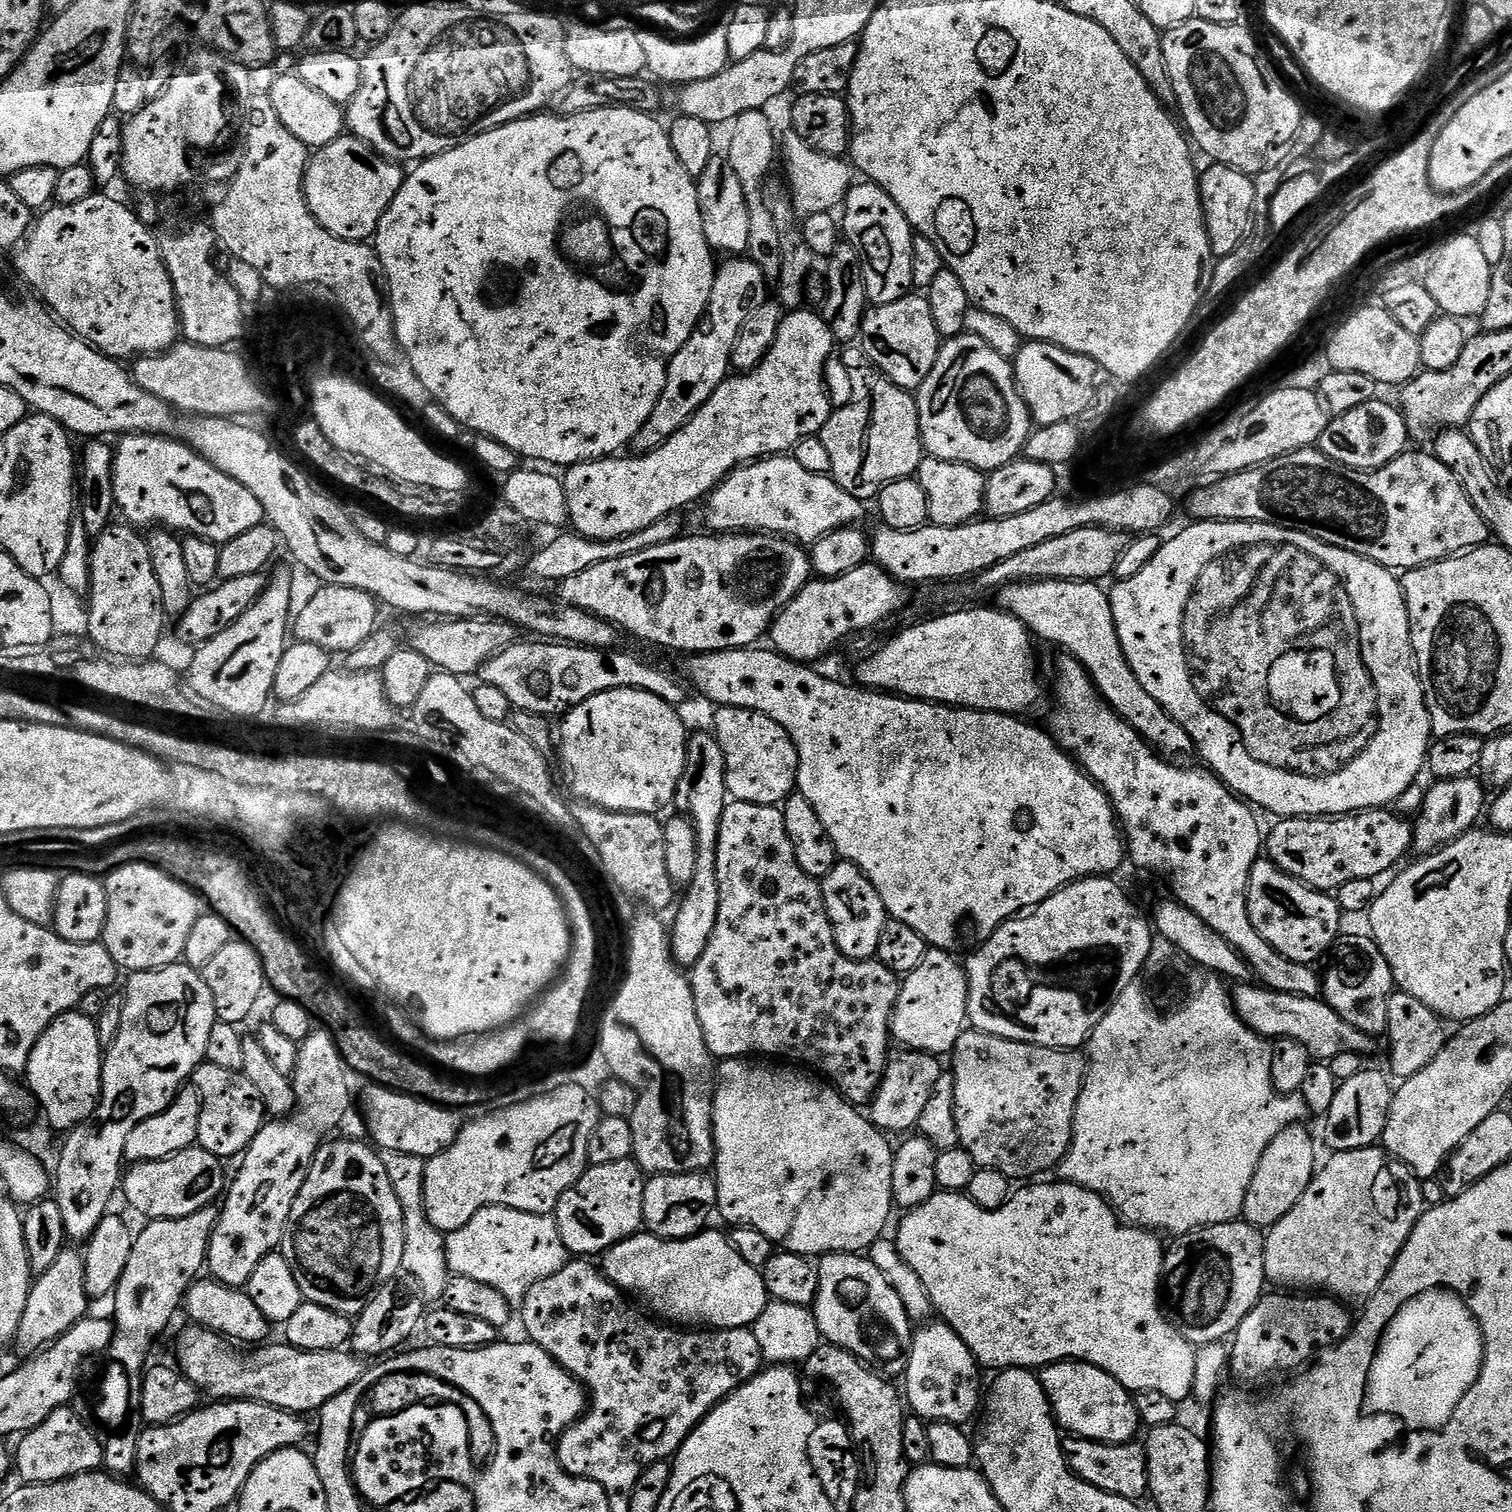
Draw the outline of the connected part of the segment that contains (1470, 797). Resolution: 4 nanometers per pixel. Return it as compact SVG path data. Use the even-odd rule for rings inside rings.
M1475 775L1437 780L1431 786L1433 788L1425 794L1424 801L1420 804L1420 817L1415 817L1412 829L1412 852L1420 858L1432 855L1462 834L1473 831L1477 827L1476 819L1486 812L1486 789Z

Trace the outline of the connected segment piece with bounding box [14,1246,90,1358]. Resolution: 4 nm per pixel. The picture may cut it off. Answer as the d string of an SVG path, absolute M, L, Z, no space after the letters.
M65 1246L58 1254L58 1259L50 1265L50 1270L39 1273L33 1279L32 1289L26 1298L26 1310L22 1313L22 1322L18 1322L18 1334L14 1341L14 1348L25 1352L25 1357L31 1358L43 1352L49 1344L54 1344L56 1339L66 1334L66 1330L89 1315L90 1297L86 1290L84 1254L72 1248L75 1247Z

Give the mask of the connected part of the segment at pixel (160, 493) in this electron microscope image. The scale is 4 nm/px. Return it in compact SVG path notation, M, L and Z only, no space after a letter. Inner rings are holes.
M124 434L119 440L120 445L117 443L114 448L114 498L119 515L137 529L159 526L223 546L238 538L238 534L265 523L258 498L188 444L171 436L143 434Z

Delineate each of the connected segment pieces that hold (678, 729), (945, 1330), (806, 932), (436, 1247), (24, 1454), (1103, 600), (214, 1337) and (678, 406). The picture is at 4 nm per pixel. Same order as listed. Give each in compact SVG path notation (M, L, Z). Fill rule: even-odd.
M619 688L618 690L606 690L602 694L594 694L586 702L582 702L577 708L572 708L559 721L560 734L558 730L558 752L560 748L560 760L564 763L564 772L572 783L572 792L577 801L585 804L596 804L605 808L607 812L633 812L634 814L646 814L656 816L660 814L667 804L671 805L676 798L678 782L682 778L682 770L686 766L686 746L690 735L689 729L684 729L685 721L671 704L667 704L662 698L658 698L649 692L634 690L633 688Z
M932 1318L921 1323L913 1331L912 1344L906 1355L908 1366L902 1373L902 1392L906 1397L907 1407L921 1420L964 1426L975 1412L977 1415L981 1411L981 1365L977 1364L966 1342L962 1342L956 1331L943 1320Z
M732 800L725 804L716 847L716 877L720 895L718 922L714 922L714 934L710 934L706 954L702 954L702 958L690 970L694 1010L698 1014L698 1026L702 1026L702 1038L706 1042L708 1053L717 1061L785 1056L788 1059L785 1061L795 1062L797 1065L809 1064L810 1067L817 1068L821 1072L817 1073L845 1100L857 1106L871 1105L872 1097L880 1088L880 1079L884 1077L884 1064L890 1055L888 1044L890 1045L892 1011L900 993L901 977L886 970L886 966L882 966L875 958L850 960L846 954L842 954L842 950L834 938L832 923L824 905L824 889L821 881L808 876L802 870L802 866L798 866L798 858L794 858L794 846L790 846L790 838L786 834L784 814L779 807L758 806L741 800Z
M381 1151L383 1166L387 1177L394 1187L394 1194L398 1197L398 1204L402 1208L403 1216L403 1266L401 1271L410 1274L417 1282L422 1293L421 1297L430 1304L439 1303L445 1294L446 1282L449 1278L448 1259L446 1258L446 1238L426 1218L424 1184L425 1166L423 1157L406 1155L396 1151Z
M71 1407L54 1410L42 1426L34 1426L34 1430L19 1437L20 1445L14 1448L14 1468L17 1473L20 1471L21 1481L24 1484L53 1484L71 1476L97 1471L102 1465L102 1440L91 1430L72 1412Z
M1025 580L1023 584L1007 584L1002 586L995 593L995 603L998 605L1000 611L1009 612L1010 615L1018 622L1022 622L1025 628L1032 633L1037 641L1045 640L1048 644L1057 644L1067 655L1071 656L1073 660L1077 660L1084 669L1088 672L1088 676L1092 680L1092 684L1099 692L1101 700L1106 701L1116 713L1124 719L1127 724L1133 728L1137 734L1141 736L1151 748L1155 748L1165 760L1173 762L1188 762L1184 760L1193 759L1194 749L1192 747L1192 739L1190 734L1186 734L1186 730L1178 722L1174 722L1174 718L1170 718L1170 714L1166 714L1166 710L1162 710L1162 706L1158 706L1158 702L1154 702L1154 698L1150 698L1150 694L1146 694L1142 682L1138 682L1138 674L1134 674L1134 670L1130 670L1130 662L1126 662L1126 654L1122 650L1122 642L1118 642L1118 630L1114 626L1114 610L1112 609L1112 602L1107 591L1103 592L1101 585L1096 582L1089 582L1087 580Z
M188 1326L180 1336L180 1345L176 1348L178 1370L201 1393L204 1392L216 1402L229 1400L253 1400L266 1406L281 1408L287 1412L305 1414L304 1412L319 1413L326 1402L338 1398L342 1390L350 1390L358 1378L366 1370L366 1364L361 1357L351 1350L339 1348L338 1350L298 1350L287 1342L280 1344L265 1343L255 1350L241 1350L235 1343L229 1342L225 1337L211 1332L208 1328Z
M728 258L716 269L714 286L708 299L706 315L692 332L692 336L670 357L666 370L666 386L662 386L662 398L658 398L658 406L646 418L646 426L638 430L632 439L631 451L636 454L653 452L662 442L666 442L722 386L722 382L730 375L732 353L741 339L740 331L744 323L752 316L752 311L768 296L769 277L749 258Z

